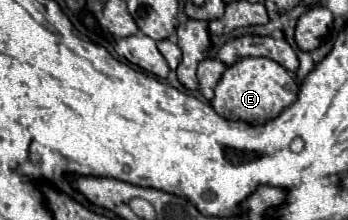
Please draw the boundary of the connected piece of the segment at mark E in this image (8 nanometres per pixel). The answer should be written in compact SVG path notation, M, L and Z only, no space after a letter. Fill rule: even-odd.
M241 58L239 62L235 62L235 66L229 66L223 72L215 88L215 98L211 100L211 106L223 118L245 120L245 122L265 122L269 118L275 118L285 106L295 102L297 90L299 90L297 80L293 80L293 76L275 60Z

